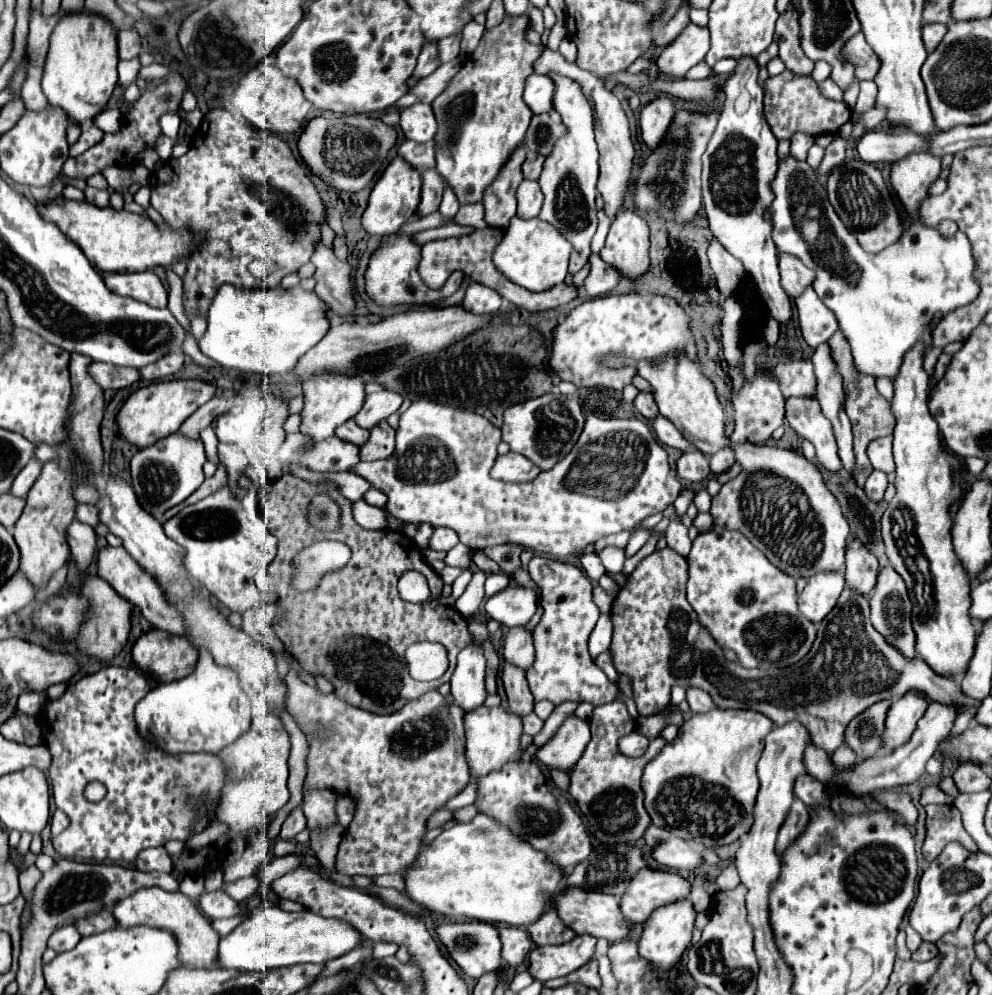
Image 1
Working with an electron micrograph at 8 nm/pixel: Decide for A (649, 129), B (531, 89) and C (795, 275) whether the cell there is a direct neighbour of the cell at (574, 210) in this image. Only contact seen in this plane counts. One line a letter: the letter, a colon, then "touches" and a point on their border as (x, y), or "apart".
A: apart
B: touches (553, 90)
C: apart

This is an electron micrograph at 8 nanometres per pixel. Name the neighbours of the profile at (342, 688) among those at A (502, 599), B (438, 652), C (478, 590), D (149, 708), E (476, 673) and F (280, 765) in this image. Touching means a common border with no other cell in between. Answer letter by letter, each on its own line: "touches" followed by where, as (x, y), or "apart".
A: apart
B: touches (427, 641)
C: touches (461, 613)
D: apart
E: touches (455, 660)
F: apart

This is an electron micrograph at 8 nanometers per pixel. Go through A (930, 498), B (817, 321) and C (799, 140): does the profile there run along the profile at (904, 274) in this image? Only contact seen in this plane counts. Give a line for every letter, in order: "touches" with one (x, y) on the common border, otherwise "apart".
A: touches (906, 352)
B: touches (826, 305)
C: touches (797, 157)

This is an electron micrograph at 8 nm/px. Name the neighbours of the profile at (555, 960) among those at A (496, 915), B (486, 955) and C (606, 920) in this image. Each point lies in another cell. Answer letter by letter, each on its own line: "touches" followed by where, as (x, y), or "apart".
A: apart
B: apart
C: touches (588, 935)

